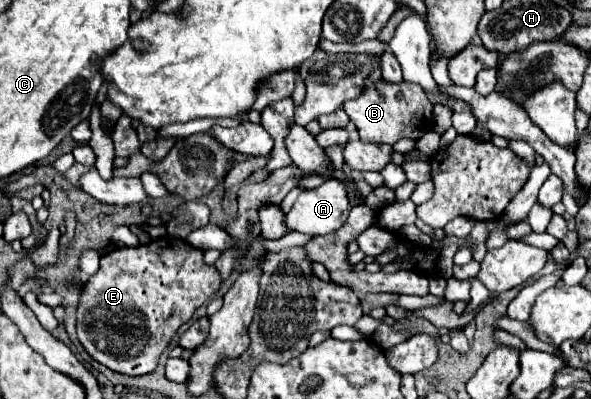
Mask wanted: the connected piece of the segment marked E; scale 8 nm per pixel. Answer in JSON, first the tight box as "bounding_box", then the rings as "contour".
{"bounding_box":[77,236,219,374],"contour":[[[163,236],[137,248],[117,248],[101,258],[99,272],[83,286],[77,308],[79,342],[97,362],[119,374],[149,374],[171,338],[219,286],[219,270],[207,266],[203,252],[185,240]]]}

